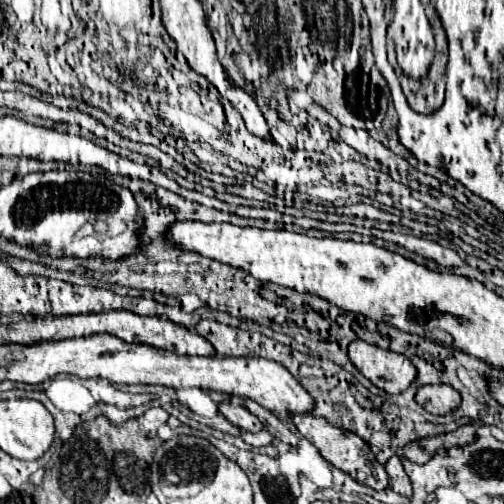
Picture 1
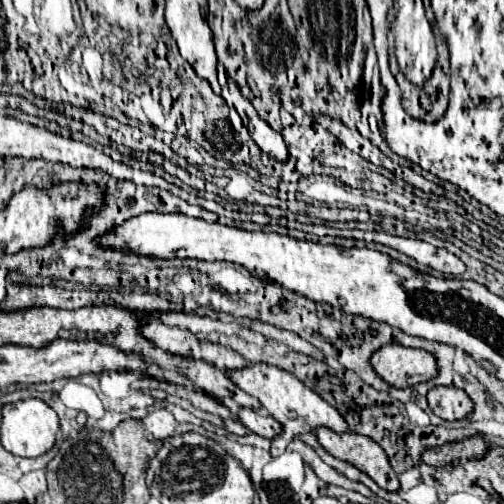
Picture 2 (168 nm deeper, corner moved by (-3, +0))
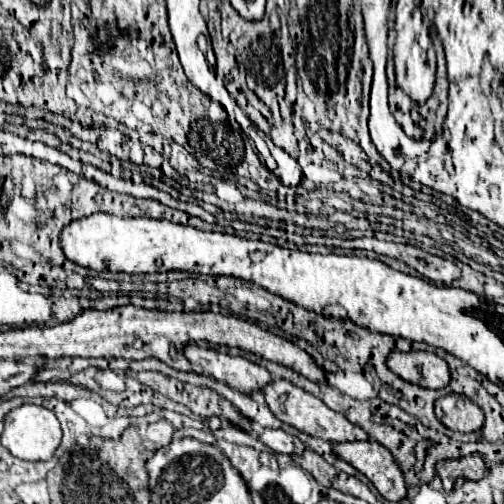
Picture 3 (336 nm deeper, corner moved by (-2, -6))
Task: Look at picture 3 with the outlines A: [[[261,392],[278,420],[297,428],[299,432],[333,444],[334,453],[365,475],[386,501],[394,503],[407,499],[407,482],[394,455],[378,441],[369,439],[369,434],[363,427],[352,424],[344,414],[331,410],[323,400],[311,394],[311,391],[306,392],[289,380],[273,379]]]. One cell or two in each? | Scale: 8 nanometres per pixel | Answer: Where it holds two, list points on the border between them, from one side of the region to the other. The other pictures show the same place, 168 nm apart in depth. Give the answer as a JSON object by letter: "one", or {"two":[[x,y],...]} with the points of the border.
{"A":{"two":[[368,439],[339,441],[333,445]]}}

